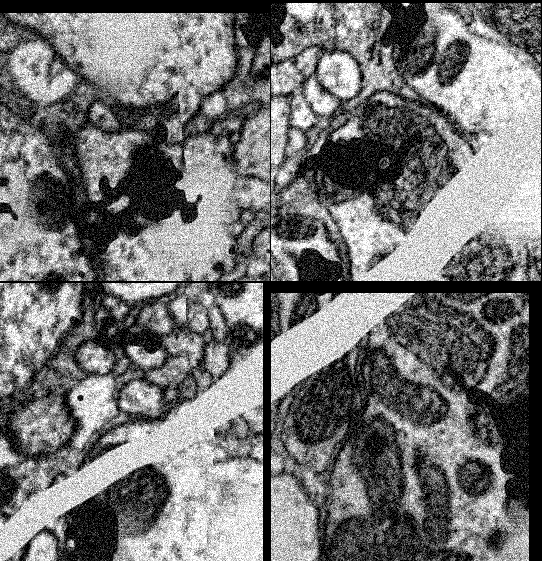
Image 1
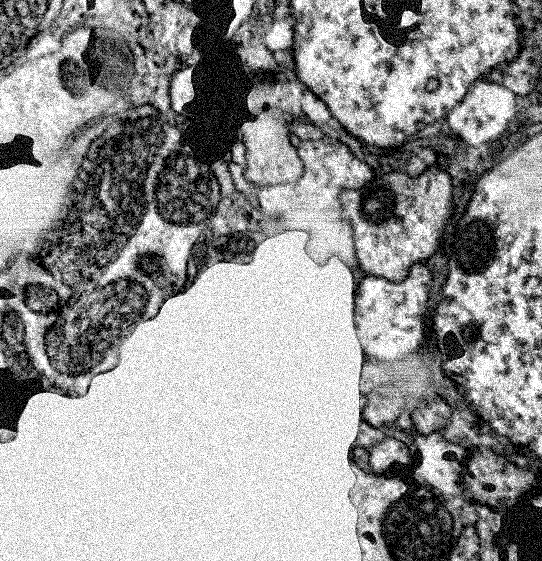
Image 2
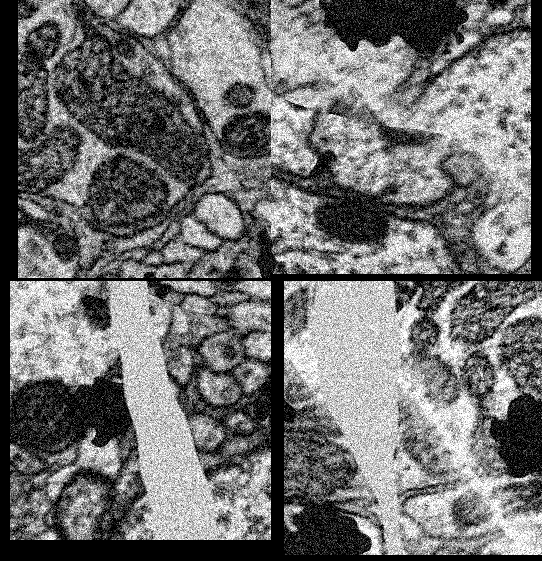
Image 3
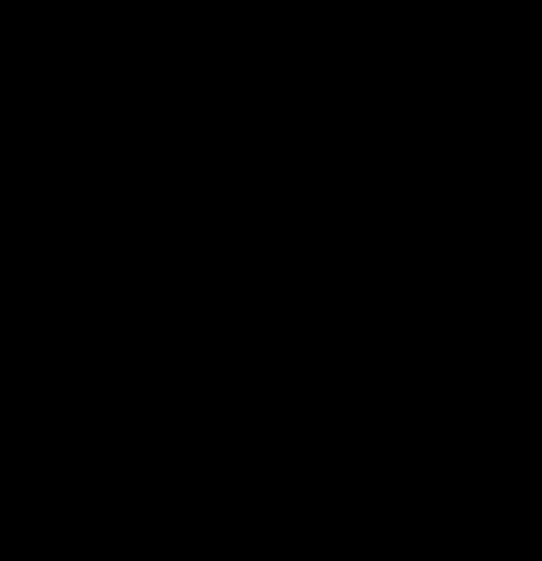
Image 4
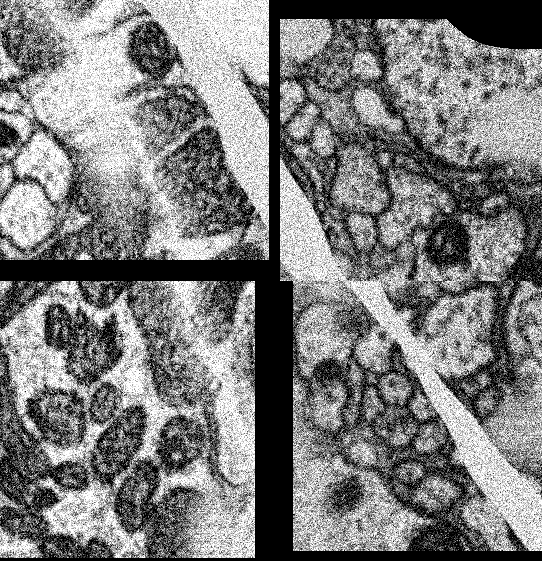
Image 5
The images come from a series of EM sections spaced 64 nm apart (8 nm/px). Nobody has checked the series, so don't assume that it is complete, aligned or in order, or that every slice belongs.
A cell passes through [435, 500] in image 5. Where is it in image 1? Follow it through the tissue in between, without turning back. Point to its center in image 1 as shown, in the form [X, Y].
[142, 398]

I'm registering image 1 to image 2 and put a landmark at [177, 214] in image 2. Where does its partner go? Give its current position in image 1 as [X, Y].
[348, 194]

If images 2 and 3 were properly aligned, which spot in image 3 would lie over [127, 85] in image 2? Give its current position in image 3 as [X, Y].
[226, 148]

